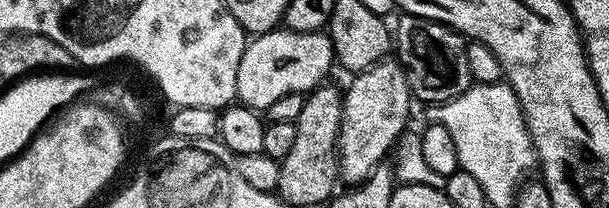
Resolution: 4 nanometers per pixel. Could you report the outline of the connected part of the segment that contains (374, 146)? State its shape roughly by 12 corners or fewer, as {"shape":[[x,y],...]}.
{"shape":[[394,58],[342,97],[338,175],[363,184],[407,131],[412,97]]}

